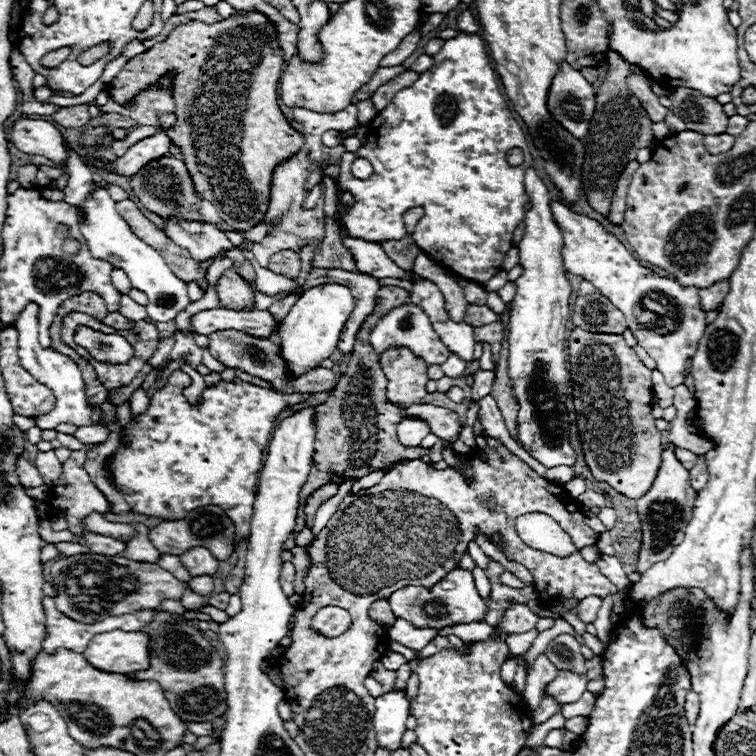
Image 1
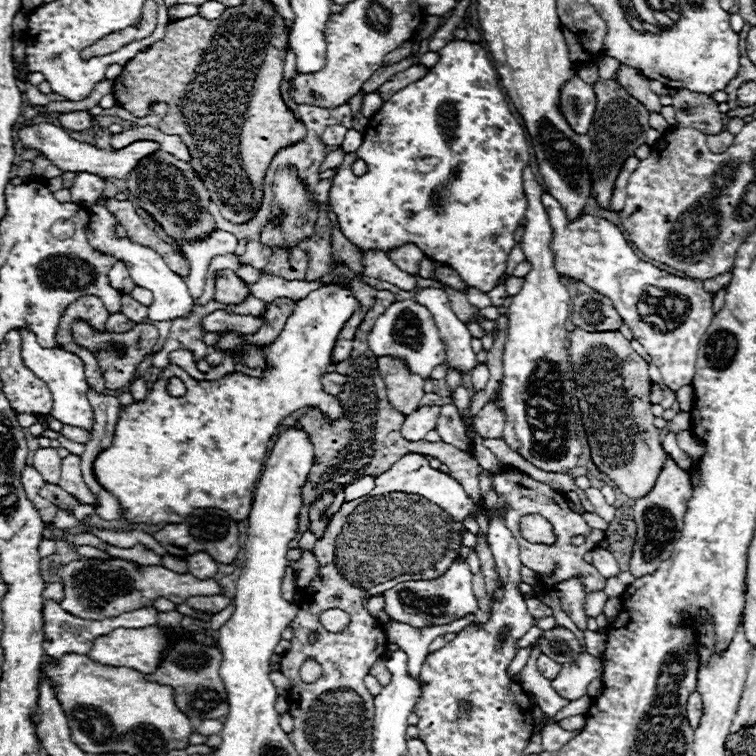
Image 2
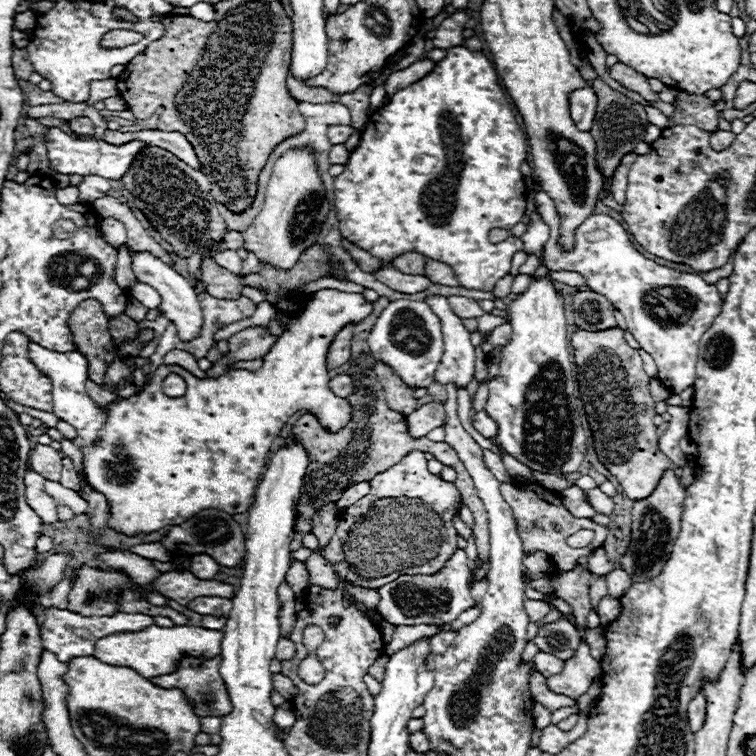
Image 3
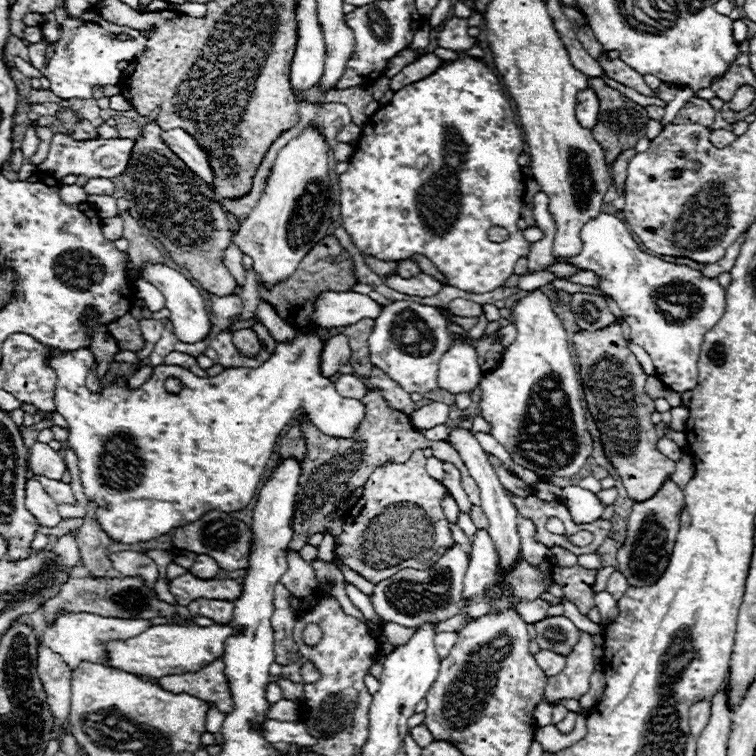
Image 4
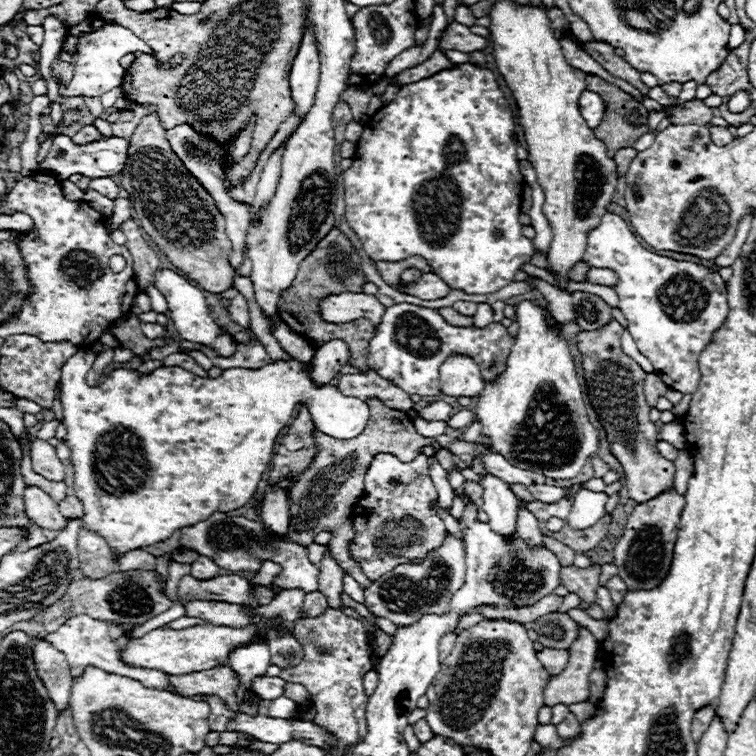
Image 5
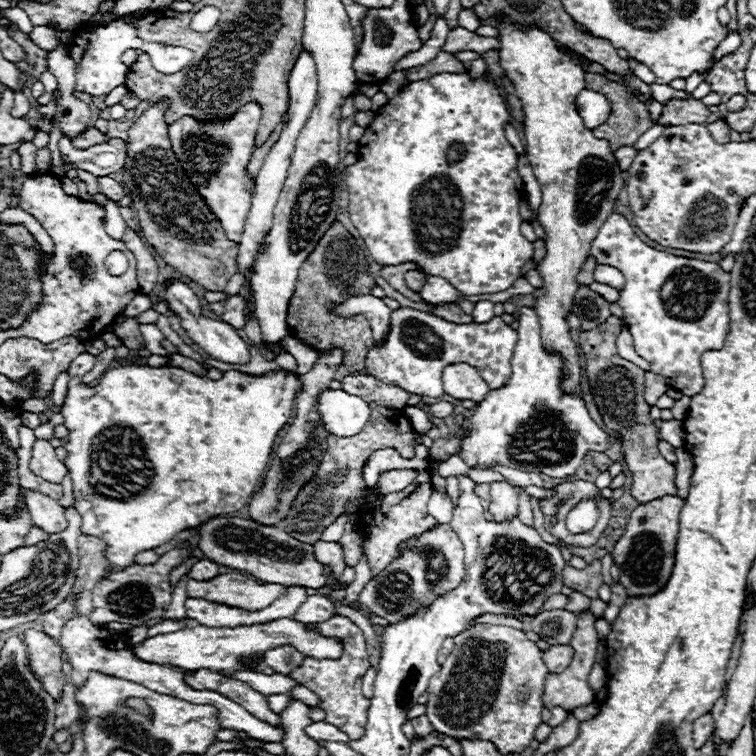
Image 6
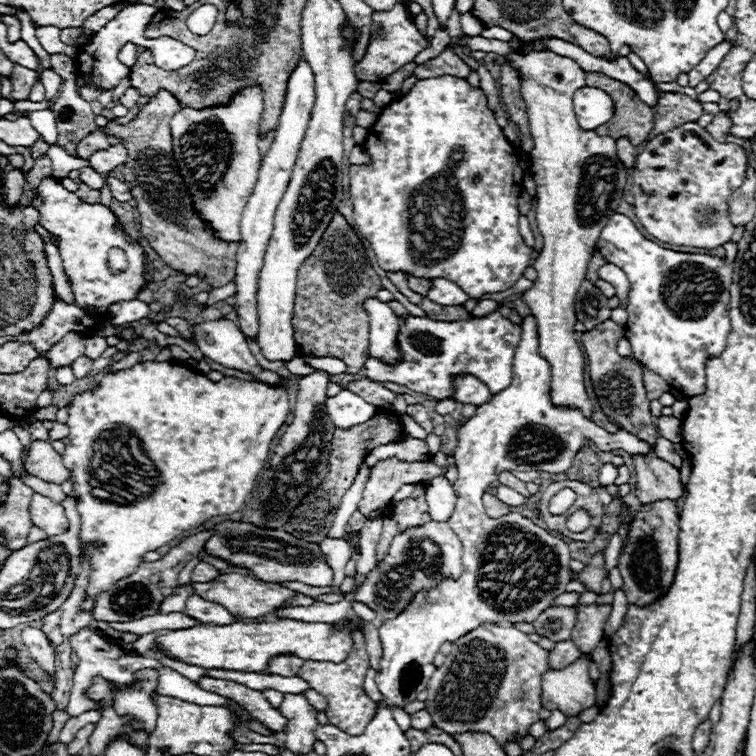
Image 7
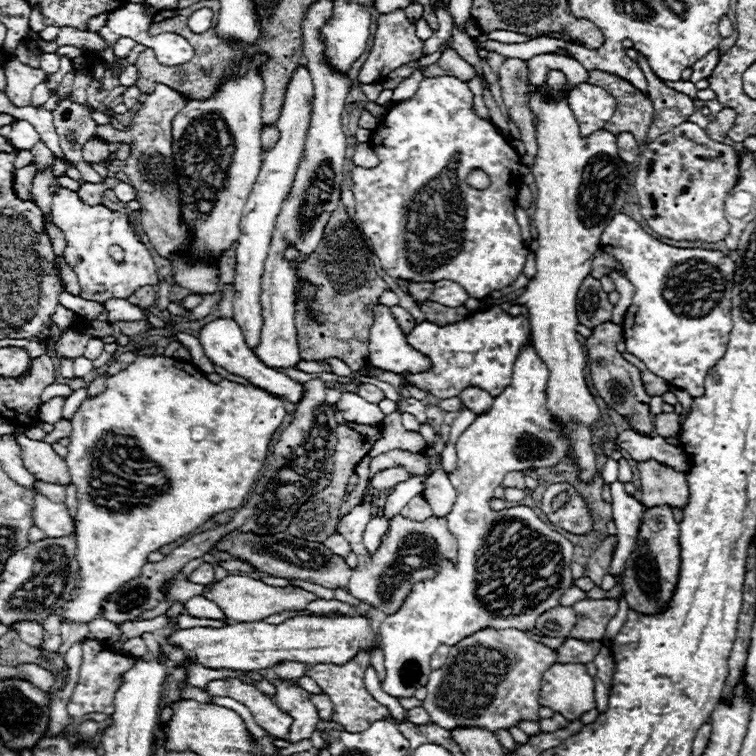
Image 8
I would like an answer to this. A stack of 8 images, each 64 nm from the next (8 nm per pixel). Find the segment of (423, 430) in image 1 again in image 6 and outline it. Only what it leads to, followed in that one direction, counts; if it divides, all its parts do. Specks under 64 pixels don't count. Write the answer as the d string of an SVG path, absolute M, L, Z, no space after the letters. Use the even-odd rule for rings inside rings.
M436 402L436 404L430 406L428 412L432 416L436 416L436 418L446 418L446 416L450 416L454 412L454 406L450 402Z

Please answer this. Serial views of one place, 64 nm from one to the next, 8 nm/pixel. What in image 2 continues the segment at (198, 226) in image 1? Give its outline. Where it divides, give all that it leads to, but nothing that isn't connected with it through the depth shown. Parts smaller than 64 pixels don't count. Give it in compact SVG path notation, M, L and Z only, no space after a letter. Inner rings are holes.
M214 230L202 240L190 240L182 246L182 252L190 260L190 276L186 278L188 290L192 298L200 298L204 290L204 280L206 280L206 270L208 264L214 256L222 252L234 252L236 250L236 236L224 230Z

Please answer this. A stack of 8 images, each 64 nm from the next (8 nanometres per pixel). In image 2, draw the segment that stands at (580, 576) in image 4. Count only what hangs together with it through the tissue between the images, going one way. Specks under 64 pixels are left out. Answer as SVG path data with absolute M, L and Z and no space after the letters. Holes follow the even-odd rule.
M574 578L574 580L568 580L568 582L560 582L560 586L556 586L556 592L560 596L560 604L562 604L562 610L570 616L570 620L580 628L580 630L586 630L586 614L584 614L584 588L580 586L580 582Z

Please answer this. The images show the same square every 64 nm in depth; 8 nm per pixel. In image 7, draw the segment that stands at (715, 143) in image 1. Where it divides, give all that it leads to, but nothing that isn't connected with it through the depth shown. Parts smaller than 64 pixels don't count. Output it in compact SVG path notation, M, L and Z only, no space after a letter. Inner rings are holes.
M716 114L714 116L714 120L708 124L708 132L712 134L712 138L714 140L718 140L718 142L726 142L726 136L728 136L728 132L730 132L730 126L732 126L732 122L730 122L730 118L726 116L726 114Z

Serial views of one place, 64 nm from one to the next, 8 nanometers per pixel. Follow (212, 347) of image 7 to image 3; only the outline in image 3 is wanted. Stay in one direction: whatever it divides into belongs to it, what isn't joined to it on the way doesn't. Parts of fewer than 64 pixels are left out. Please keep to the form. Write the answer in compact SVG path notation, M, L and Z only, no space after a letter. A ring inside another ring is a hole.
M130 252L130 258L132 258L132 272L136 280L152 286L162 298L160 306L146 314L146 320L156 320L162 314L164 318L176 324L182 340L192 340L202 328L202 310L200 310L200 302L198 302L198 296L194 294L190 280L186 280L182 274L178 274L174 268L170 268L168 264L164 264L160 258L156 258L150 252Z

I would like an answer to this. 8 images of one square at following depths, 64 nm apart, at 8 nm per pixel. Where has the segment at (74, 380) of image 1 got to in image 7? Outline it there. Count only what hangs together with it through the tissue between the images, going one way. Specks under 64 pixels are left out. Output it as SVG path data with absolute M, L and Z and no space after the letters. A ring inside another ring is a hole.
M366 298L362 302L366 314L370 314L370 356L384 358L386 362L396 360L396 334L398 334L398 320L392 308L378 298ZM80 356L80 358L76 358L76 362L72 362L74 378L76 378L76 380L78 380L78 378L84 378L84 376L86 376L86 372L90 372L92 362L94 362L94 360L90 360L88 356ZM142 362L136 364L128 370L118 370L118 372L108 372L102 382L98 384L96 390L84 390L76 394L68 406L68 428L70 428L70 442L66 444L66 452L62 454L64 466L70 470L70 480L74 484L74 496L78 500L78 512L82 516L82 530L80 530L80 540L82 542L102 542L98 550L88 550L88 558L94 562L94 572L90 578L90 588L88 588L88 598L84 600L84 608L92 608L92 596L96 596L102 590L108 590L108 586L122 576L130 574L142 564L142 556L150 550L156 550L170 540L174 540L178 534L192 530L200 526L202 522L210 520L212 516L222 516L222 514L232 514L238 512L246 506L250 492L256 486L256 476L266 464L268 452L270 452L270 442L274 440L276 432L280 426L286 422L290 414L290 398L288 398L288 388L286 386L270 386L266 382L258 380L240 380L234 376L224 376L220 382L208 380L204 374L198 374L190 370L188 366L180 366L174 362ZM342 390L336 396L326 398L324 406L326 406L326 414L330 416L334 428L340 428L340 430L350 430L352 426L364 424L376 412L374 406L366 404L362 398L354 396L348 390ZM144 454L152 462L144 462Z

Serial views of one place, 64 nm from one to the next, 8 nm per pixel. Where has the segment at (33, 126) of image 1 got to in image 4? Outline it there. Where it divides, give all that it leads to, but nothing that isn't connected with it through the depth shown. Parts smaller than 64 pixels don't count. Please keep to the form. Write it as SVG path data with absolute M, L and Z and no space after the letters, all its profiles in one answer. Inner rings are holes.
M56 132L52 136L52 144L50 144L50 152L46 162L42 164L42 172L52 174L54 178L64 178L68 174L74 176L86 176L86 178L116 178L120 174L124 174L130 154L134 148L134 140L128 138L118 138L118 140L104 140L104 138L94 138L94 140L74 140L68 134L60 134Z

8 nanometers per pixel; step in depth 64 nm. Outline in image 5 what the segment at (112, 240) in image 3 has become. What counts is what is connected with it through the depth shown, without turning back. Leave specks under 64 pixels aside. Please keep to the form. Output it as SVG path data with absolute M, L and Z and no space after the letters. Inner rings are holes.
M117 198L114 203L114 212L109 223L112 229L117 229L123 222L131 218L132 203L127 198Z

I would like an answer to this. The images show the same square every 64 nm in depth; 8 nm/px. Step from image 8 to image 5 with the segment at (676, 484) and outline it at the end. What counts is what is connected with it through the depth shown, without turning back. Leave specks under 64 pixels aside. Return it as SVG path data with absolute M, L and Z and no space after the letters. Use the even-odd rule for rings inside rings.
M612 320L600 330L578 332L576 346L582 354L590 404L596 410L602 428L606 430L612 456L622 464L628 494L636 502L646 502L674 486L674 462L666 460L656 448L658 432L654 422L650 422L648 418L652 406L646 402L642 388L646 372L630 356L622 352L622 332L624 328L616 320Z

